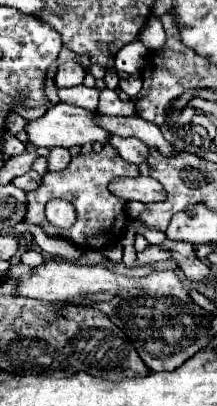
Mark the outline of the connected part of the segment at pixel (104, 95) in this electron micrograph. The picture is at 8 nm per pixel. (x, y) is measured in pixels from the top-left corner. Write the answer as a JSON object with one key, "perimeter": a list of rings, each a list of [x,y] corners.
{"perimeter":[[[100,89],[98,111],[104,115],[134,115],[134,103],[124,103],[116,95],[116,91]]]}

